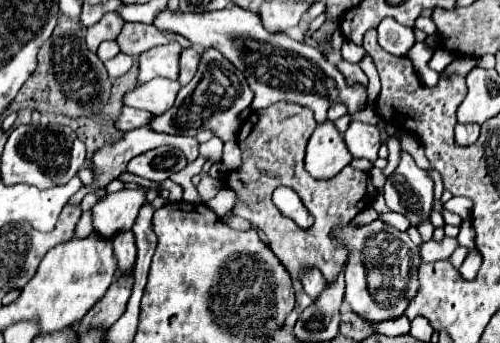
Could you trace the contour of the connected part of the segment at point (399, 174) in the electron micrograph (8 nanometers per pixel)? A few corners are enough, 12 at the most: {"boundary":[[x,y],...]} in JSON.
{"boundary":[[403,151],[385,181],[391,211],[429,219],[433,179]]}

